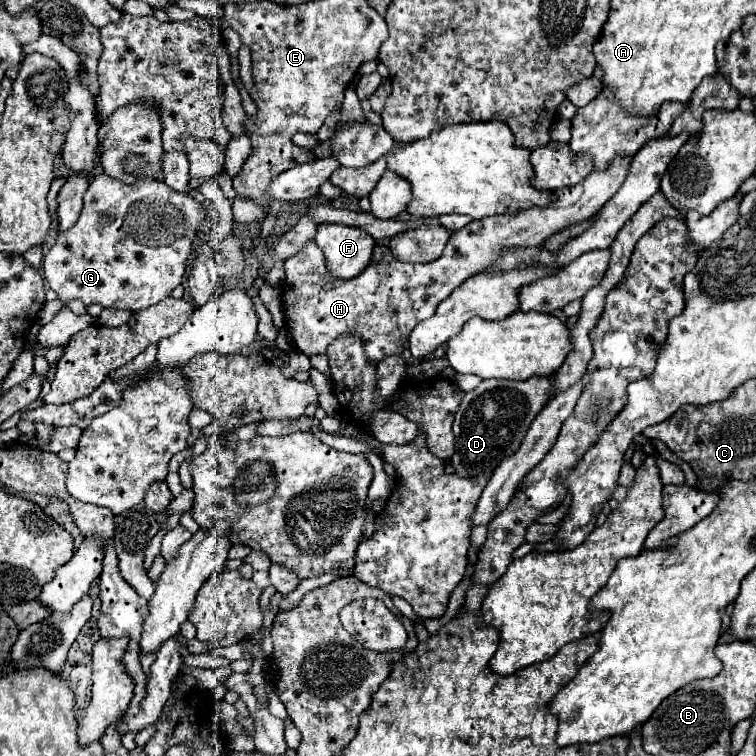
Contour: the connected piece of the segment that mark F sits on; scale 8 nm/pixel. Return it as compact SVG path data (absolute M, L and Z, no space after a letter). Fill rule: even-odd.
M320 224L316 244L322 248L332 276L344 280L358 276L370 264L376 246L370 234L346 224Z

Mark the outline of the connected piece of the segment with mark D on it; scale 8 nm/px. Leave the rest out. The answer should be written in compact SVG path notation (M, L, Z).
M528 378L522 382L510 382L510 380L482 380L472 392L466 392L460 404L460 412L456 412L454 420L454 436L456 436L456 452L450 460L458 476L480 476L486 470L494 470L502 458L516 452L522 444L524 434L528 432L532 420L536 414L544 408L544 404L550 398L550 384L552 378Z

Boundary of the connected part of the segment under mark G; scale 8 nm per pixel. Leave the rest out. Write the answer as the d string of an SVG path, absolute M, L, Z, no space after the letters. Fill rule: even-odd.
M106 174L96 176L84 194L84 208L78 222L70 230L60 232L56 244L44 256L42 274L62 302L80 298L86 306L102 304L104 308L122 308L130 312L144 310L168 298L170 292L182 282L196 230L200 222L208 218L206 210L208 208L198 204L192 196L174 192L172 188L166 188L164 182L154 178L124 184Z

